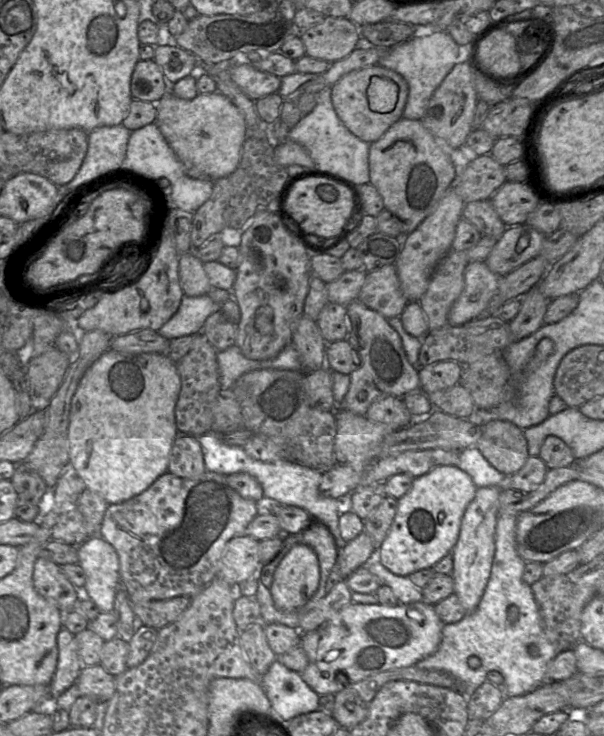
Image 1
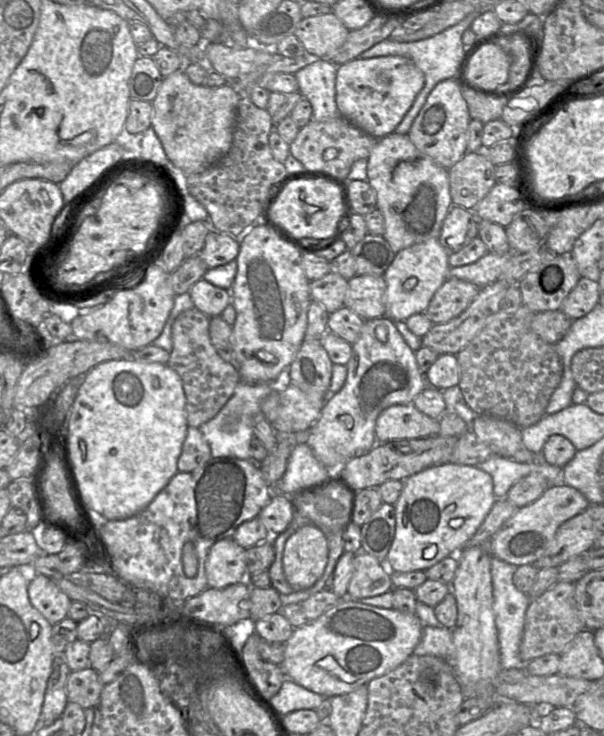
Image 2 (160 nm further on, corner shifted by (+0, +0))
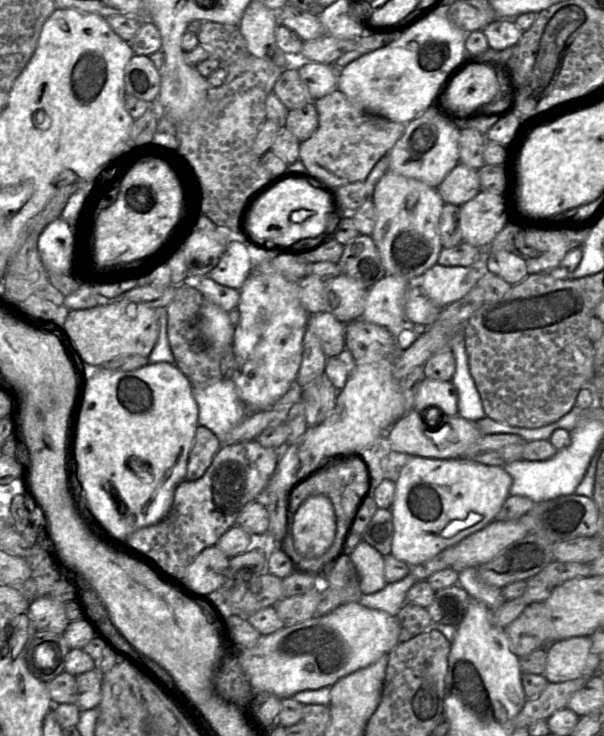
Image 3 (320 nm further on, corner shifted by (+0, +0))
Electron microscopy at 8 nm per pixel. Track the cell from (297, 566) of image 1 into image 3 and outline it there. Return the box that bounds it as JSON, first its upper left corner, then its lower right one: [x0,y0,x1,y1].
[292,495,336,559]

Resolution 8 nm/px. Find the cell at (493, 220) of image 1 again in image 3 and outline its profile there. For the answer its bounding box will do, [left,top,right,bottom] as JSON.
[486,251,529,285]

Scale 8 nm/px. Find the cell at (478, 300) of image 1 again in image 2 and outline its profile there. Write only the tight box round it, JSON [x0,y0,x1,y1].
[426,278,482,324]

